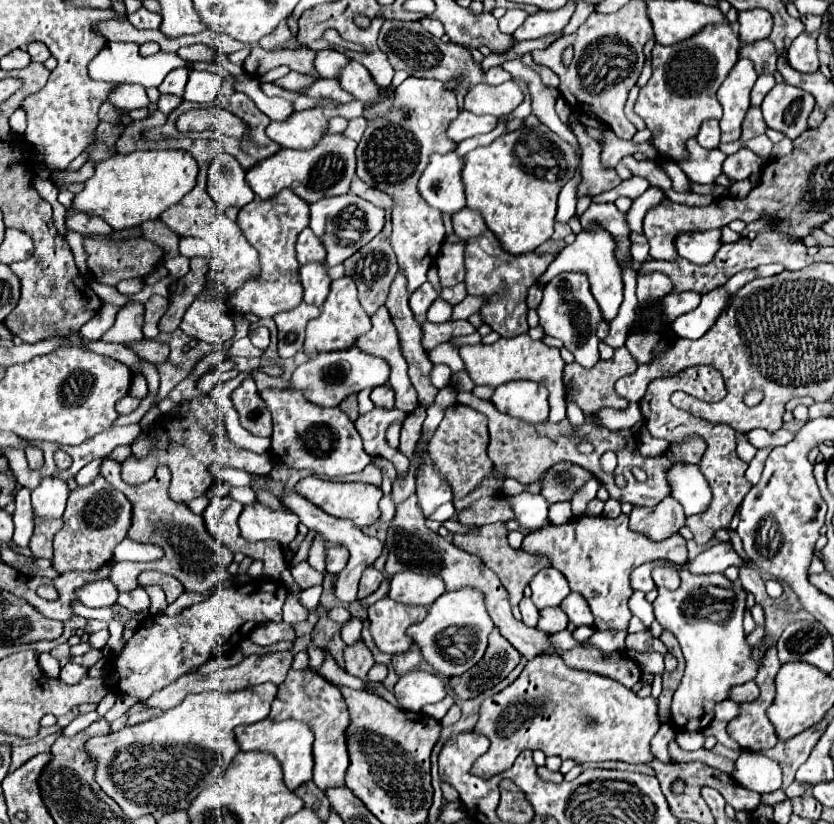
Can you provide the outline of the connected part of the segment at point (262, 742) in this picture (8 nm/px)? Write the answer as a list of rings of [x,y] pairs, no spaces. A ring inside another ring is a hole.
[[[263,719],[263,721],[251,723],[251,725],[235,727],[235,737],[243,751],[269,751],[269,753],[277,755],[277,759],[283,765],[285,785],[291,791],[295,791],[299,785],[311,781],[311,777],[313,777],[313,755],[311,755],[313,733],[309,731],[307,723],[297,723],[297,721],[277,723],[271,719]]]

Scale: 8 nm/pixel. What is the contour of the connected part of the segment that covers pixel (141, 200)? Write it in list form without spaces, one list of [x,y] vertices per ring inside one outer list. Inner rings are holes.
[[[135,151],[129,155],[115,153],[111,159],[97,163],[95,175],[89,181],[85,181],[85,189],[73,197],[73,205],[71,205],[71,209],[67,209],[65,219],[69,219],[69,215],[81,211],[81,213],[99,215],[115,231],[139,227],[141,223],[157,219],[165,209],[179,203],[195,187],[197,171],[199,171],[197,161],[187,151]]]

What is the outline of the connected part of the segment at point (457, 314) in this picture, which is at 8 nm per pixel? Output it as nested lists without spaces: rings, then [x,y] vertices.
[[[467,295],[459,305],[453,307],[453,315],[451,319],[453,321],[459,321],[459,319],[469,319],[473,313],[477,313],[483,305],[483,297],[471,297]]]

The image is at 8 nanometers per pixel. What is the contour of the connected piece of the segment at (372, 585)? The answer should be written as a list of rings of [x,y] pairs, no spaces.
[[[367,567],[367,569],[363,571],[361,581],[359,581],[359,599],[365,599],[365,597],[369,597],[371,593],[375,593],[375,591],[379,589],[381,581],[383,581],[383,573],[377,571],[375,567]]]

